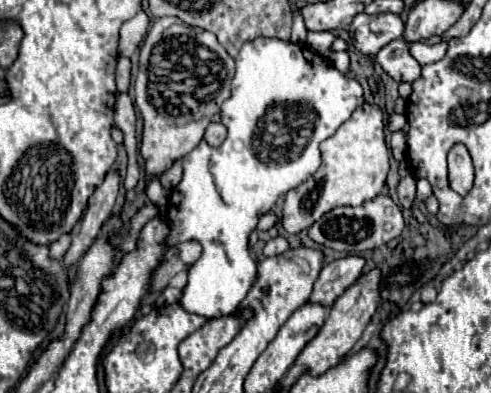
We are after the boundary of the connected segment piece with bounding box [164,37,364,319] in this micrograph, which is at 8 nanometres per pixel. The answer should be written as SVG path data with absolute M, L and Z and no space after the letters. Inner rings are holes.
M268 37L244 43L236 57L232 97L224 101L220 111L222 123L228 129L228 137L218 149L204 149L204 153L208 153L208 169L188 169L188 173L212 173L212 181L192 181L192 185L216 185L216 205L208 205L208 209L200 209L200 213L196 213L196 209L188 213L188 209L184 209L184 201L176 201L176 205L172 205L172 209L176 209L176 213L172 213L176 221L168 221L170 233L164 241L166 245L176 247L184 241L198 241L204 249L202 257L190 265L188 285L180 297L180 305L188 313L212 319L230 315L240 307L258 277L258 263L248 245L248 237L256 229L258 217L266 215L282 193L288 193L316 173L320 167L318 145L334 135L362 103L364 97L360 83L350 75L340 73L328 59L312 53L306 45L284 43ZM276 109L284 113L286 123L278 123Z

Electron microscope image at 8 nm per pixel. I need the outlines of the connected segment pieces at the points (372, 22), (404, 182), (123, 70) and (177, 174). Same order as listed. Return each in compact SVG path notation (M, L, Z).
M378 13L378 15L356 15L350 27L354 47L364 55L376 55L384 45L394 39L400 39L404 31L404 23L394 13Z
M414 175L402 177L396 191L398 191L398 199L400 199L402 207L404 207L404 209L410 209L412 201L414 201L414 197L416 197L416 177L414 177Z
M118 57L116 83L118 83L118 91L128 91L130 87L130 59L126 57Z
M176 161L166 173L160 175L160 183L164 189L174 189L182 179L182 161Z

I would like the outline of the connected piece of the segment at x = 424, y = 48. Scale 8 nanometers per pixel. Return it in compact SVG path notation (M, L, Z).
M412 43L410 45L410 55L420 63L420 65L428 65L428 63L436 63L440 61L440 57L444 57L446 53L446 43L438 43L438 45L426 45L426 43Z

